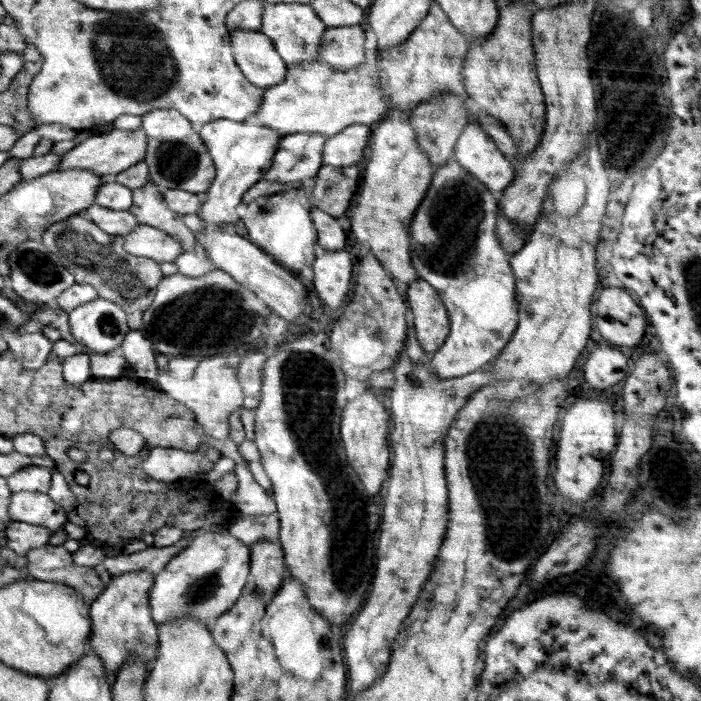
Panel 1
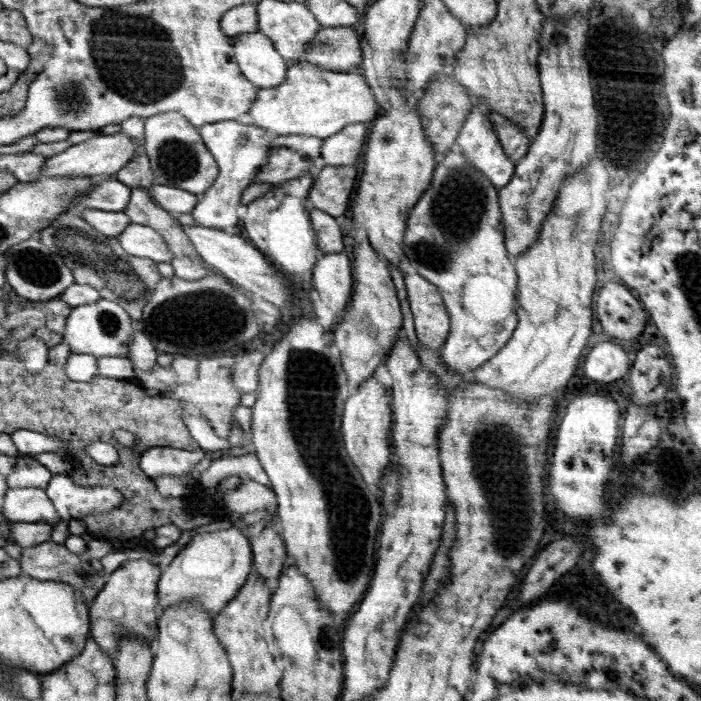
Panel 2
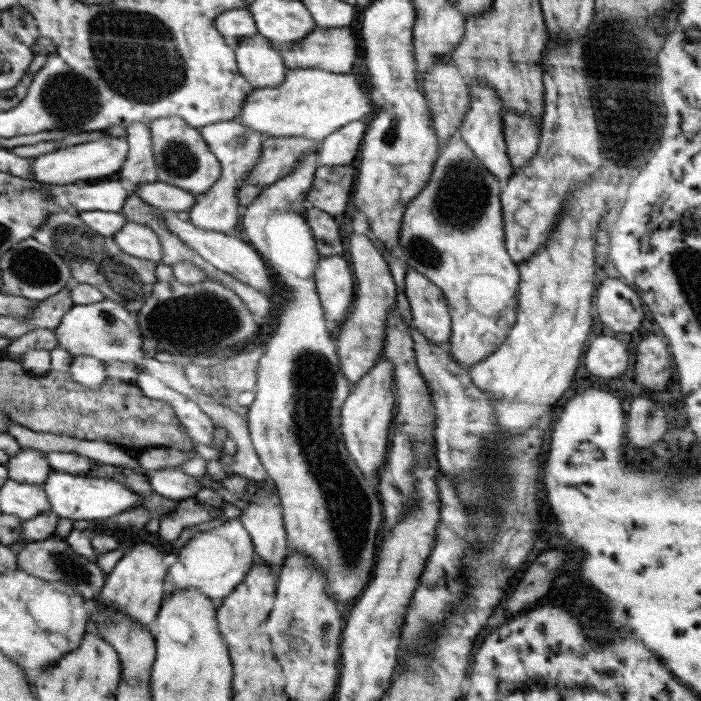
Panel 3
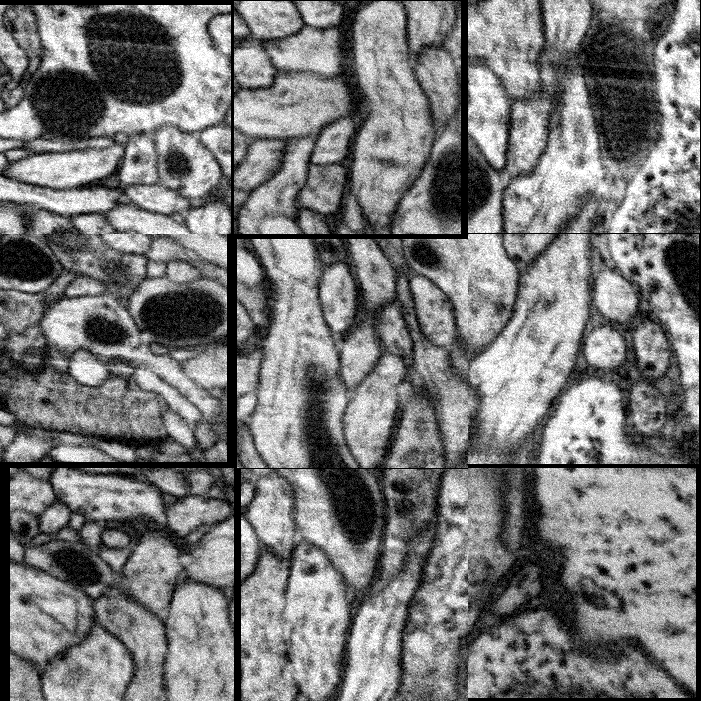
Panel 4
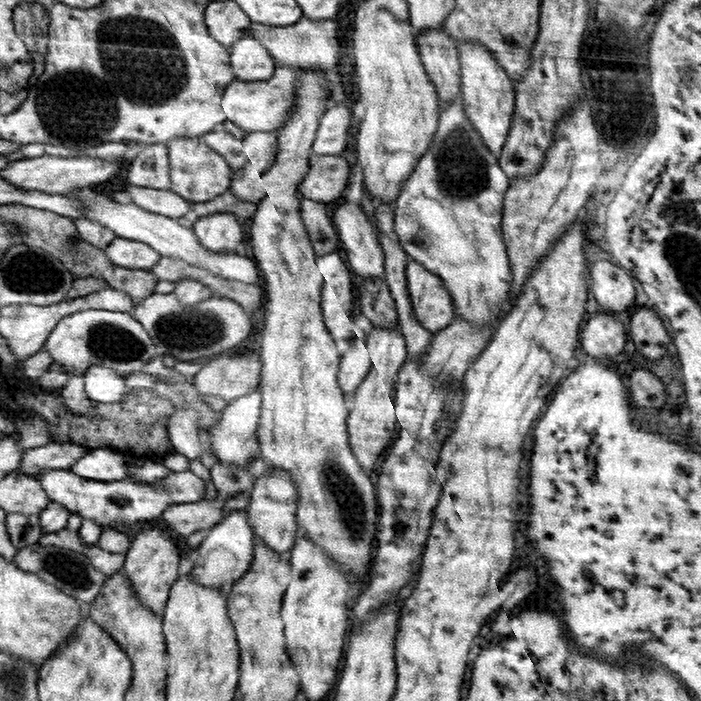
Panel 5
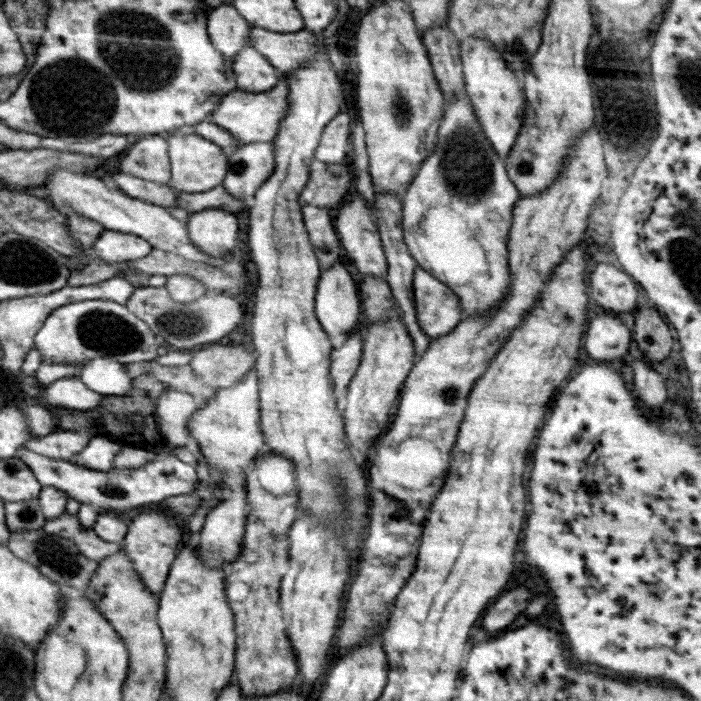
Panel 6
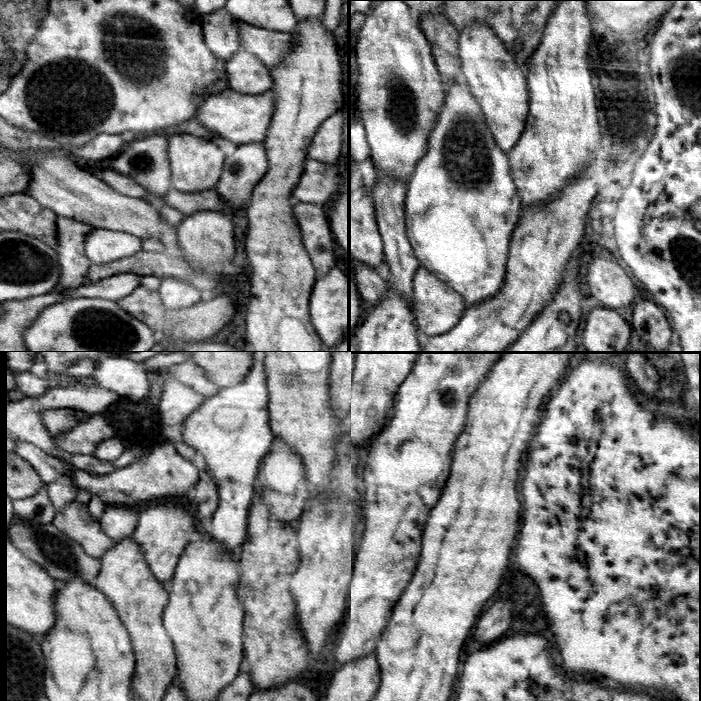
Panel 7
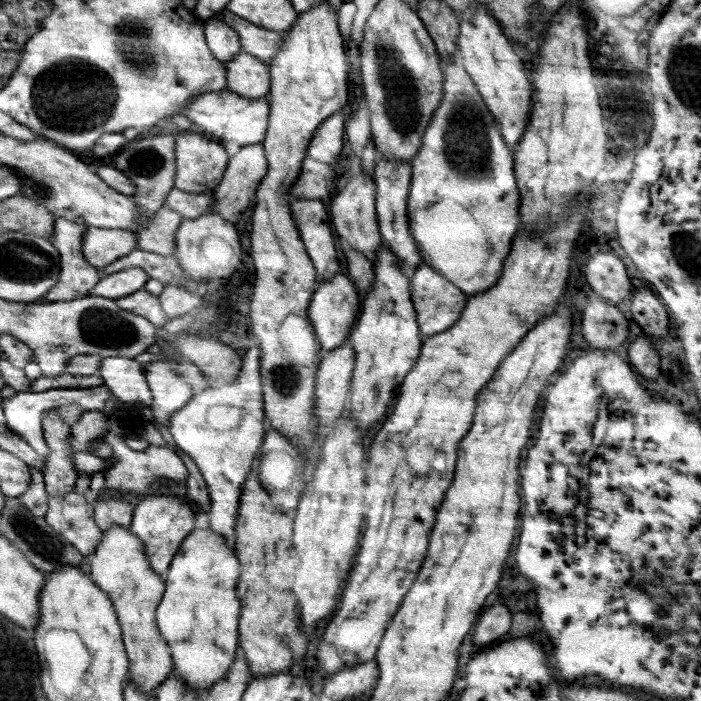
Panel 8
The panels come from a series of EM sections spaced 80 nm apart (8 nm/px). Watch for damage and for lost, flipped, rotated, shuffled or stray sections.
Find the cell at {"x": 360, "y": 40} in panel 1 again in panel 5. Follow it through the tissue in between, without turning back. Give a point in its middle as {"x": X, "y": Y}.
{"x": 308, "y": 44}

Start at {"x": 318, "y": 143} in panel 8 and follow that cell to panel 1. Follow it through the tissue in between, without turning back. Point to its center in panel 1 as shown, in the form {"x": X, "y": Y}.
{"x": 344, "y": 150}

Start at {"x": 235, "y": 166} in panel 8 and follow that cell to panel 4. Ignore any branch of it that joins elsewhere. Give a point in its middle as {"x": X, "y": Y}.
{"x": 264, "y": 157}

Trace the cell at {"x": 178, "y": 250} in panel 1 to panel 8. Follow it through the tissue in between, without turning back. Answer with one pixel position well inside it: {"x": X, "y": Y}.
{"x": 102, "y": 247}

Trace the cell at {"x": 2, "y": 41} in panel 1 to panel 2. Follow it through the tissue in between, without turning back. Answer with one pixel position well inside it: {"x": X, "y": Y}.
{"x": 10, "y": 27}

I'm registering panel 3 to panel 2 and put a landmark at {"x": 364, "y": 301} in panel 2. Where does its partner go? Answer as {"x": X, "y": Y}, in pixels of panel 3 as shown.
{"x": 364, "y": 301}

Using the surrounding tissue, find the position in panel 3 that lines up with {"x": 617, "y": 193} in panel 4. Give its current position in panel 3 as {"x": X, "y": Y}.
{"x": 619, "y": 194}

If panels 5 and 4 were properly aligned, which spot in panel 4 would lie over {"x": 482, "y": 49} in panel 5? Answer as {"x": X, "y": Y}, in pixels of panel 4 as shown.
{"x": 485, "y": 56}

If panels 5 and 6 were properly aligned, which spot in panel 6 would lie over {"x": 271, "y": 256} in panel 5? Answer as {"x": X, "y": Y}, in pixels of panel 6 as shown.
{"x": 266, "y": 248}

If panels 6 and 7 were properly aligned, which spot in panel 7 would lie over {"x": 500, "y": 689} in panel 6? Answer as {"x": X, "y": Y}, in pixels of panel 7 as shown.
{"x": 497, "y": 692}

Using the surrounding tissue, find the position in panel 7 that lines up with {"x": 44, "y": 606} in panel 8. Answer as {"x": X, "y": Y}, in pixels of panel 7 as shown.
{"x": 51, "y": 607}

